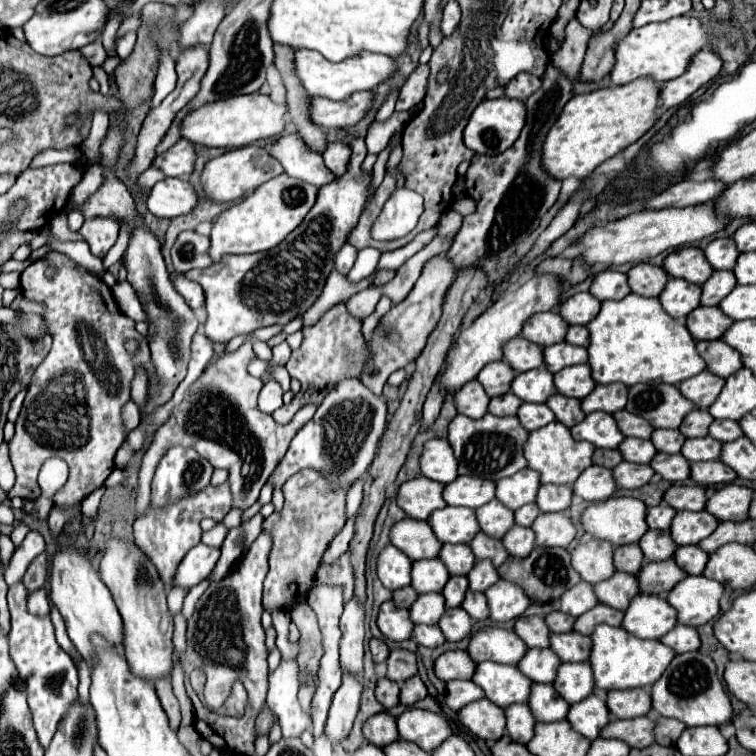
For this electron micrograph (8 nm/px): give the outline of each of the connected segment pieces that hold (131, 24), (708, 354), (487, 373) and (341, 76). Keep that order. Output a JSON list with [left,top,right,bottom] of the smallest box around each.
[[115,15,140,48],[696,339,742,379],[478,361,516,397],[294,49,396,99]]

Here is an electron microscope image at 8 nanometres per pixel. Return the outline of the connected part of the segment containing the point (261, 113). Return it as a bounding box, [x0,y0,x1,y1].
[180,93,284,149]

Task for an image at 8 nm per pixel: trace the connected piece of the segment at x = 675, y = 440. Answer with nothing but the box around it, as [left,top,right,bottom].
[650,429,686,453]

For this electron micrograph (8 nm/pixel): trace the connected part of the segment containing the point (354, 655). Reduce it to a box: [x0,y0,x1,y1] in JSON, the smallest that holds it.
[340,595,364,675]

